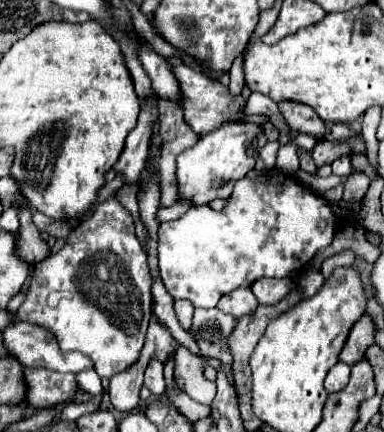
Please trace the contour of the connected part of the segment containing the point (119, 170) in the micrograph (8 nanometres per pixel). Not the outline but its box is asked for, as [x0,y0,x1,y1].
[114,98,158,184]

